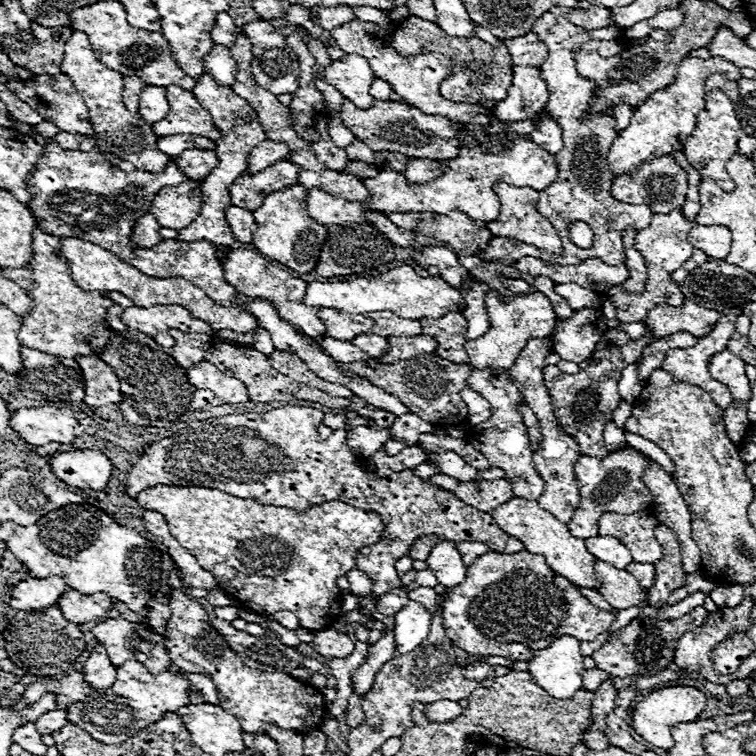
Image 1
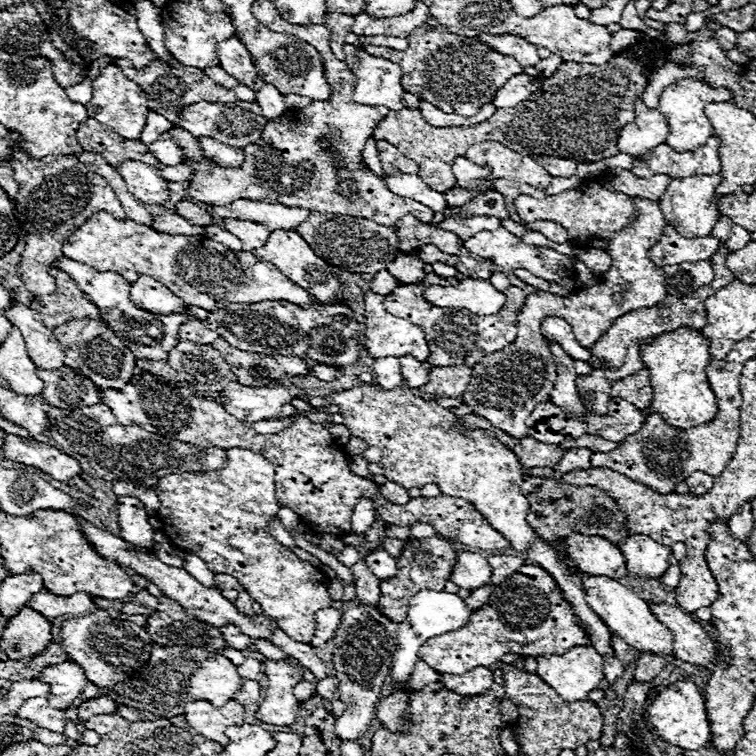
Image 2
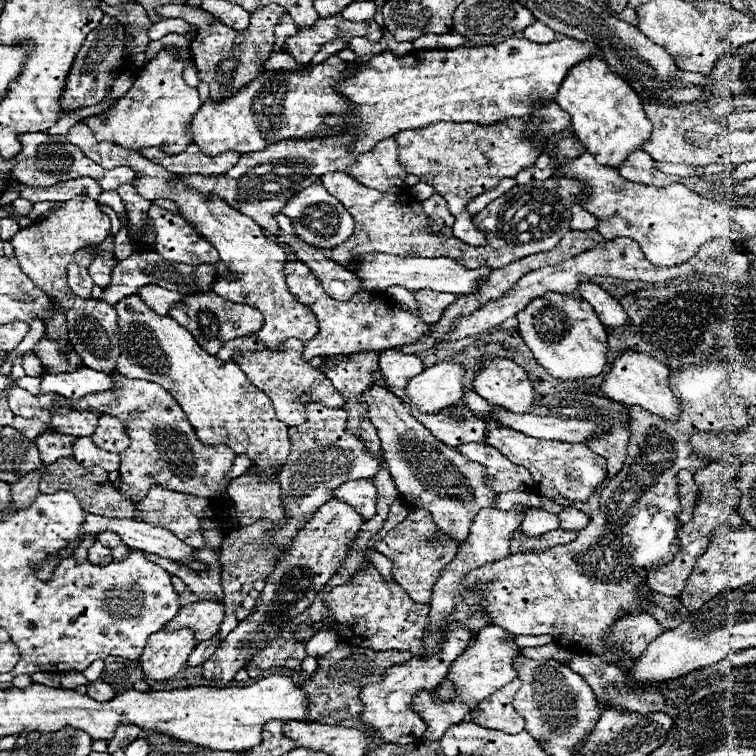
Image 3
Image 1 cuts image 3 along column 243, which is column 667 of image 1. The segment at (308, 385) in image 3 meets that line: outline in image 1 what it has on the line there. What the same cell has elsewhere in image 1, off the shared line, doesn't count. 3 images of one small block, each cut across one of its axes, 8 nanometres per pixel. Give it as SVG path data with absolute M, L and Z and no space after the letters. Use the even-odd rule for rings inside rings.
M732 308L732 310L722 310L720 314L722 314L722 316L720 316L720 320L716 322L716 326L712 328L712 332L706 334L704 338L700 338L694 346L690 346L690 348L676 348L676 350L668 350L662 368L668 370L668 372L672 372L674 378L680 380L680 382L688 382L688 384L700 386L702 390L712 392L712 394L714 394L712 400L714 400L718 406L726 408L726 406L732 402L730 390L728 390L724 384L712 380L712 376L710 376L710 372L708 372L708 362L710 362L710 358L712 358L714 354L726 350L726 344L728 344L730 336L732 336L734 330L736 330L736 318L742 314L742 310L740 310L740 308Z

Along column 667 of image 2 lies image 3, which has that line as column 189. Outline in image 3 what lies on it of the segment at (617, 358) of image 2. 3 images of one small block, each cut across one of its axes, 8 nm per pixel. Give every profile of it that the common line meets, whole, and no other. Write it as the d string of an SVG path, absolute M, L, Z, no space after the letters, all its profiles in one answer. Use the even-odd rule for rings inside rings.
M214 292L208 294L198 294L198 296L190 296L184 298L184 302L176 304L168 316L172 316L180 326L184 326L188 332L192 332L192 336L196 338L196 342L208 352L208 354L218 354L218 350L234 338L240 336L250 336L256 330L260 330L260 326L264 324L262 314L252 308L252 306L244 306L244 304L236 304L236 302L228 302L224 298L220 298Z

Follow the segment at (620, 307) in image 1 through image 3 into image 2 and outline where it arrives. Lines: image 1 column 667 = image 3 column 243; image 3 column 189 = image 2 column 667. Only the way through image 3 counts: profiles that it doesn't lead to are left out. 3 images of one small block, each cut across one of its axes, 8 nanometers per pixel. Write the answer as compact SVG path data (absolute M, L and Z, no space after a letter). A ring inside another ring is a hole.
M688 176L688 178L672 178L668 190L660 198L660 210L668 224L672 224L682 236L708 236L714 224L720 218L718 212L718 194L716 186L722 182L722 176Z

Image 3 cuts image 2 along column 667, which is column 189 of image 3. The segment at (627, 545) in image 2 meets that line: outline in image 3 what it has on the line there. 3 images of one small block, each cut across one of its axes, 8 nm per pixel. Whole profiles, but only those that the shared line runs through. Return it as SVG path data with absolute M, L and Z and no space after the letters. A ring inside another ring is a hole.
M86 514L82 534L98 534L100 530L116 530L116 534L120 534L122 542L128 544L130 548L138 548L138 550L152 552L152 554L158 554L158 556L162 556L162 558L180 562L180 564L188 566L190 570L206 570L206 564L204 564L204 562L194 560L194 548L188 546L188 544L184 544L180 538L176 538L176 536L174 536L170 530L166 530L166 528L154 526L154 524L150 524L150 522L136 520L136 518L104 518L104 516L96 516L96 514Z

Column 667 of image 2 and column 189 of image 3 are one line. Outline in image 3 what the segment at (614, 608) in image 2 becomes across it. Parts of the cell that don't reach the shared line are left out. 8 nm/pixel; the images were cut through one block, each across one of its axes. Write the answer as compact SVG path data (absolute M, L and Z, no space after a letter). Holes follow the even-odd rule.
M192 628L180 630L160 630L148 638L144 654L140 656L140 668L146 680L164 682L176 676L176 672L186 664L188 654L194 650Z

